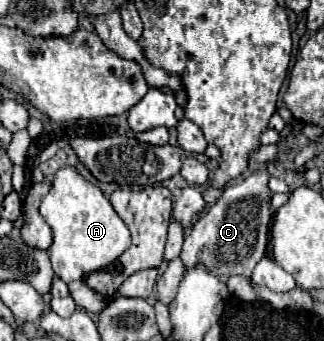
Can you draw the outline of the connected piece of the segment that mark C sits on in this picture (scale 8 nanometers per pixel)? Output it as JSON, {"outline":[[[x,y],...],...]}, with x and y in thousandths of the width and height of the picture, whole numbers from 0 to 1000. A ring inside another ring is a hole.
{"outline":[[[793,499],[750,534],[694,551],[657,610],[645,610],[645,622],[633,622],[633,633],[620,633],[620,645],[602,657],[590,692],[571,698],[559,739],[571,786],[583,786],[583,774],[602,774],[608,762],[633,762],[633,780],[651,798],[670,798],[670,809],[775,809],[775,792],[824,739],[830,669],[843,645],[836,557],[824,534],[830,504]]]}

